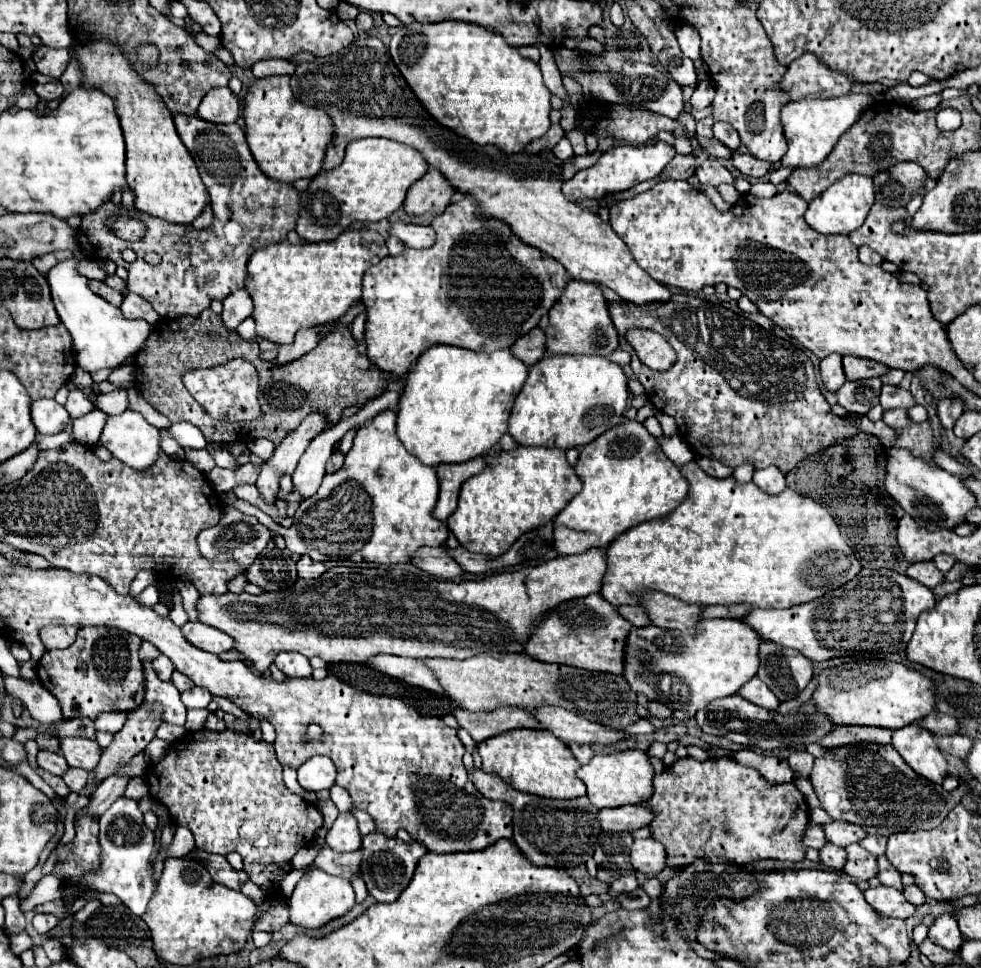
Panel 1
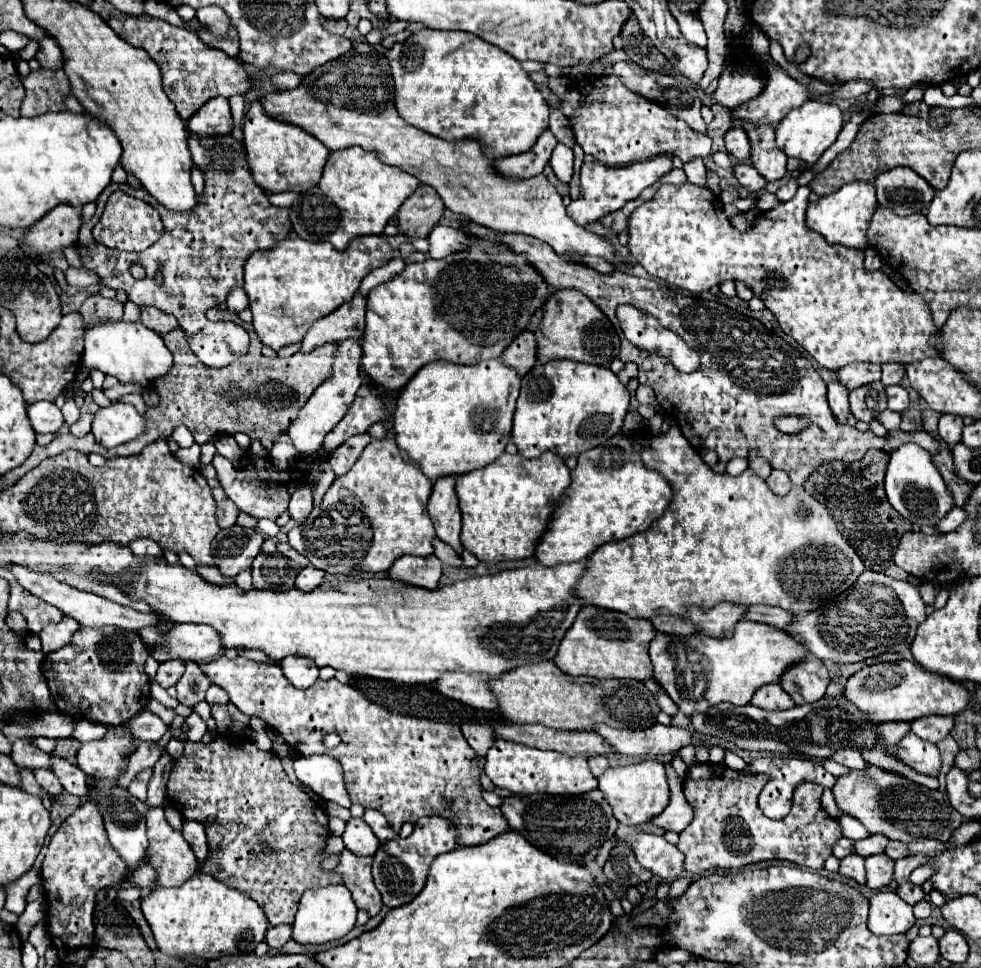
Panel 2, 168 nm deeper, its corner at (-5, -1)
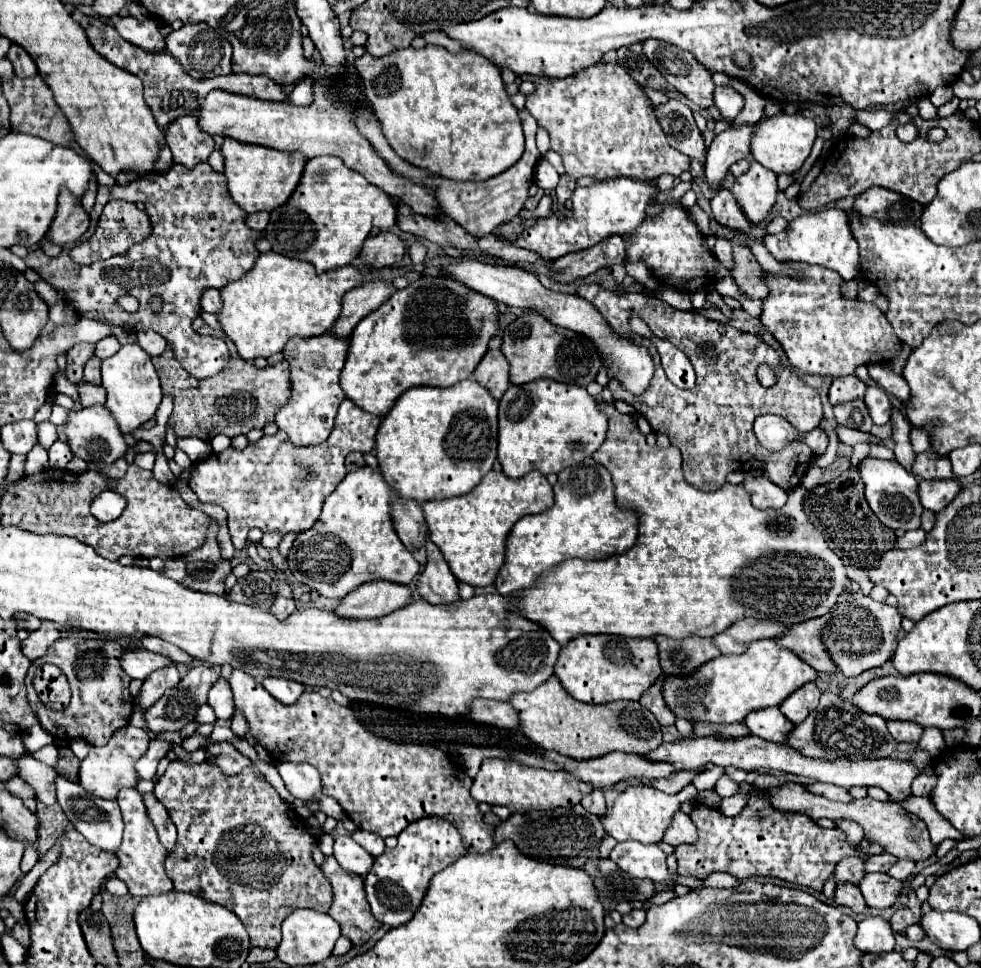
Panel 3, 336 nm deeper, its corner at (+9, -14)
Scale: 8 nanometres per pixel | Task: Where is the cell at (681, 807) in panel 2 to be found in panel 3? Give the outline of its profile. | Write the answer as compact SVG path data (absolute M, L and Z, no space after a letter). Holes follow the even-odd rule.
M678 811L674 815L674 821L672 821L670 829L664 835L664 841L678 847L678 845L696 843L696 835L698 835L698 831L696 831L696 825L692 823L692 819L686 813Z

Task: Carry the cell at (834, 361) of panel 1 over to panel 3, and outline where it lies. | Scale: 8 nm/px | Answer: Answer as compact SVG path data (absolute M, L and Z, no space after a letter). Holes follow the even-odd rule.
M818 427L814 431L810 431L806 435L806 445L816 453L816 455L822 455L826 451L826 445L828 445L828 435Z

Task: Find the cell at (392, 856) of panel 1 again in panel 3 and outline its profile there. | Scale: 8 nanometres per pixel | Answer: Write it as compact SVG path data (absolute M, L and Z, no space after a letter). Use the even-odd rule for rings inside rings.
M424 817L416 823L410 823L400 835L398 845L394 849L386 849L382 855L376 857L374 867L364 877L366 885L366 899L372 907L372 915L390 927L398 927L408 923L408 919L414 917L414 911L418 911L432 875L442 871L444 867L456 863L462 855L470 853L468 847L464 847L460 833L452 823L438 817Z

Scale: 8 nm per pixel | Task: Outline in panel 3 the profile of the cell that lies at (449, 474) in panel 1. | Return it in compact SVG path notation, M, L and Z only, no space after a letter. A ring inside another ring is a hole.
M430 539L426 543L426 551L428 551L428 563L416 583L418 595L432 605L456 603L456 599L460 599L458 581L452 575L448 563L444 561L442 553Z

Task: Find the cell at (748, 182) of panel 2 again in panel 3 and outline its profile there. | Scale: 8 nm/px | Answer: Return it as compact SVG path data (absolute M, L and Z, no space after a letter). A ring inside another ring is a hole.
M720 189L714 195L714 199L712 199L712 215L714 215L714 221L718 221L720 225L724 225L728 229L742 231L742 233L746 233L750 229L748 219L740 211L740 205L736 203L736 199L732 197L732 193L728 189Z

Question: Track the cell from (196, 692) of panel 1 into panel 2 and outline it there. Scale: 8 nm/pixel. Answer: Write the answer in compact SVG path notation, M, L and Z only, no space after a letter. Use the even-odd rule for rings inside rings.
M210 686L210 690L206 692L206 702L212 706L212 704L228 704L230 700L228 700L228 694L222 688Z

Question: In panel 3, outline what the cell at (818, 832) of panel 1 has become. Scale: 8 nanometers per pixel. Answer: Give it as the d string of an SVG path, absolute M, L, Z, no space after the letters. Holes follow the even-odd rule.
M846 857L836 865L834 877L838 883L850 883L860 885L860 879L864 879L864 861L860 857Z

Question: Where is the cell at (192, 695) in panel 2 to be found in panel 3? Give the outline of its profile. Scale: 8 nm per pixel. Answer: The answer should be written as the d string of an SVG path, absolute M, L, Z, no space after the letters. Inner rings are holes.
M198 665L192 667L188 671L186 677L182 677L182 681L172 687L172 691L166 691L150 709L144 711L144 721L146 721L146 729L154 735L158 733L168 733L168 731L180 731L186 723L194 721L196 711L200 705L204 705L208 701L208 691L210 687L218 681L218 673L206 665Z

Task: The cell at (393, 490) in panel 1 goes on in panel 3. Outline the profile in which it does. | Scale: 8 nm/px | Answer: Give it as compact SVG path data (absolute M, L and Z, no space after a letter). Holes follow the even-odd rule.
M368 465L350 471L324 501L318 521L298 535L290 549L288 565L296 581L332 599L342 599L368 581L408 585L418 575L420 565L406 551L392 527L392 499L398 499L398 495L384 483L378 471L372 471Z

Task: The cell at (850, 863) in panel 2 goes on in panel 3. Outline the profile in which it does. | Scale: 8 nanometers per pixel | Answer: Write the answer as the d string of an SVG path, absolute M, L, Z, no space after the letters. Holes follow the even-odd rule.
M841 883L837 885L834 901L838 905L850 907L854 913L866 913L866 907L868 907L866 901L864 901L864 897L862 897L860 889L849 883Z

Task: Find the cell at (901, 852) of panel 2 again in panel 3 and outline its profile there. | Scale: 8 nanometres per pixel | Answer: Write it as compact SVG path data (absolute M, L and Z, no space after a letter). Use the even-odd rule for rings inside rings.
M898 861L896 865L890 867L888 875L892 875L898 881L906 881L914 871L916 871L916 863L912 863L912 861Z

